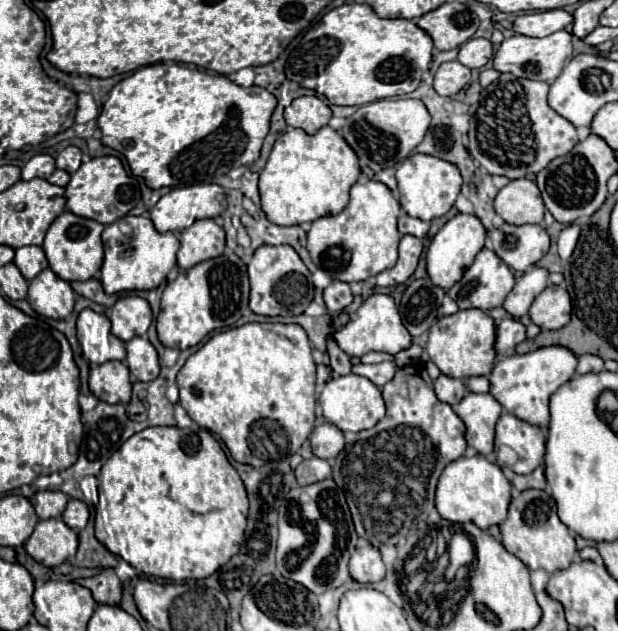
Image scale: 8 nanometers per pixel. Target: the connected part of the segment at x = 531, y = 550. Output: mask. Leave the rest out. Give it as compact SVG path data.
M529 488L523 490L517 498L513 498L507 520L501 524L501 534L503 534L505 550L515 554L531 570L537 568L543 568L547 572L563 570L573 562L577 554L575 538L569 532L569 528L559 520L555 500L545 490Z

